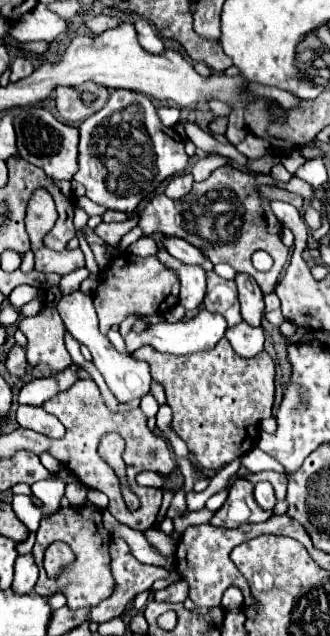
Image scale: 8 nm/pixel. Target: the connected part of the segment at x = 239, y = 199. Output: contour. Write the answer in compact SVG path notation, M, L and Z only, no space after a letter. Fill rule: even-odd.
M224 165L224 167L218 167L206 181L194 183L192 191L182 201L172 201L166 195L154 195L148 201L148 205L142 209L138 227L142 229L144 235L160 233L166 237L182 237L188 243L202 249L204 255L214 265L228 263L236 271L252 275L264 293L272 293L282 267L290 259L290 251L280 241L280 235L278 235L280 225L272 223L270 227L264 217L264 213L268 211L268 201L260 199L256 191L258 185L262 183L280 185L292 193L298 193L300 197L314 197L314 187L298 177L292 177L288 183L276 183L270 179L270 175L244 173L230 165ZM256 249L264 249L272 255L274 267L268 273L260 273L252 267L250 255Z

